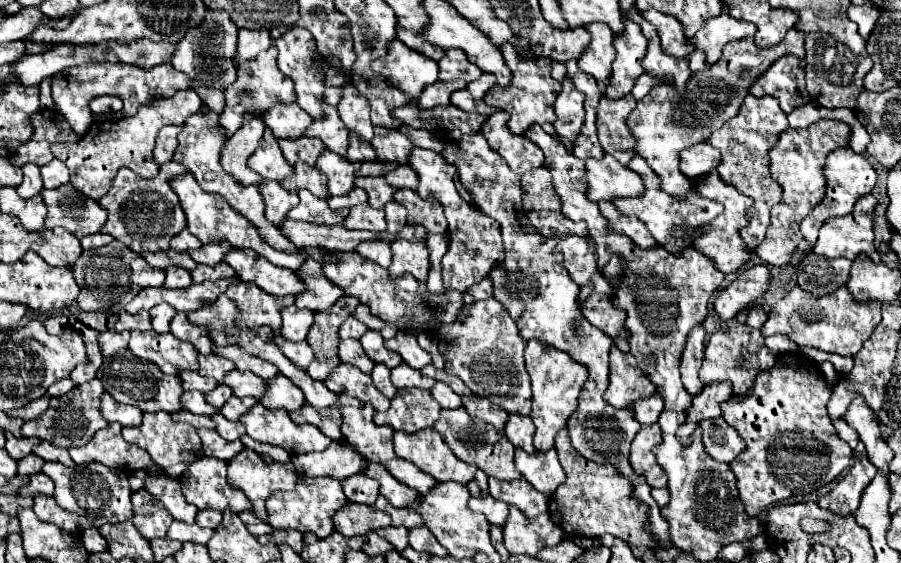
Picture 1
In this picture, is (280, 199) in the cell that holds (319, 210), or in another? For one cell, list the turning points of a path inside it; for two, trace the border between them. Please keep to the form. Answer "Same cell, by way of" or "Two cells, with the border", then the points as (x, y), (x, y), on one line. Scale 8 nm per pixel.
Two cells, with the border (286, 218), (287, 213), (291, 209), (293, 209), (293, 207), (296, 207), (299, 204), (300, 199), (297, 192)

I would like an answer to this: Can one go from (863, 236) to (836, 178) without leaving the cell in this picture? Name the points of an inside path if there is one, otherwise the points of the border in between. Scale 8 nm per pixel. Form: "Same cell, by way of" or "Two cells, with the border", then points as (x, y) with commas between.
Two cells, with the border (814, 246), (818, 239), (819, 229), (822, 228), (826, 220), (848, 215), (854, 209), (855, 203), (863, 195), (871, 194)

